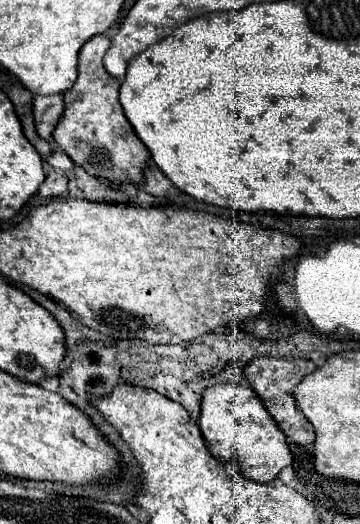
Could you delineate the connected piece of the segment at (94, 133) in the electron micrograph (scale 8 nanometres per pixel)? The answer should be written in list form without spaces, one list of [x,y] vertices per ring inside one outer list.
[[[96,34],[82,46],[78,56],[78,80],[64,94],[66,108],[54,128],[52,138],[72,158],[72,162],[82,166],[88,174],[100,180],[108,178],[120,184],[136,184],[142,180],[142,168],[148,164],[150,152],[134,134],[132,124],[124,116],[118,102],[120,82],[102,66],[108,46],[110,38],[104,34]]]

